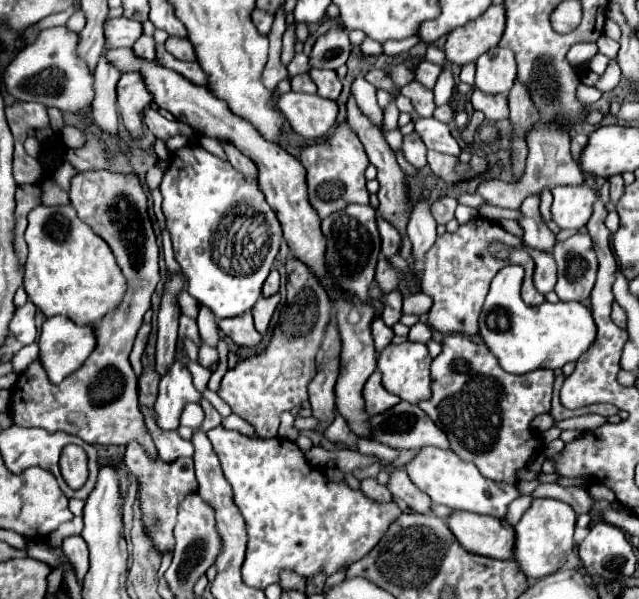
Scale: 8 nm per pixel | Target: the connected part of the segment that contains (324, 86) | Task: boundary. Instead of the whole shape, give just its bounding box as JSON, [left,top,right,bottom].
[309,69,341,99]

